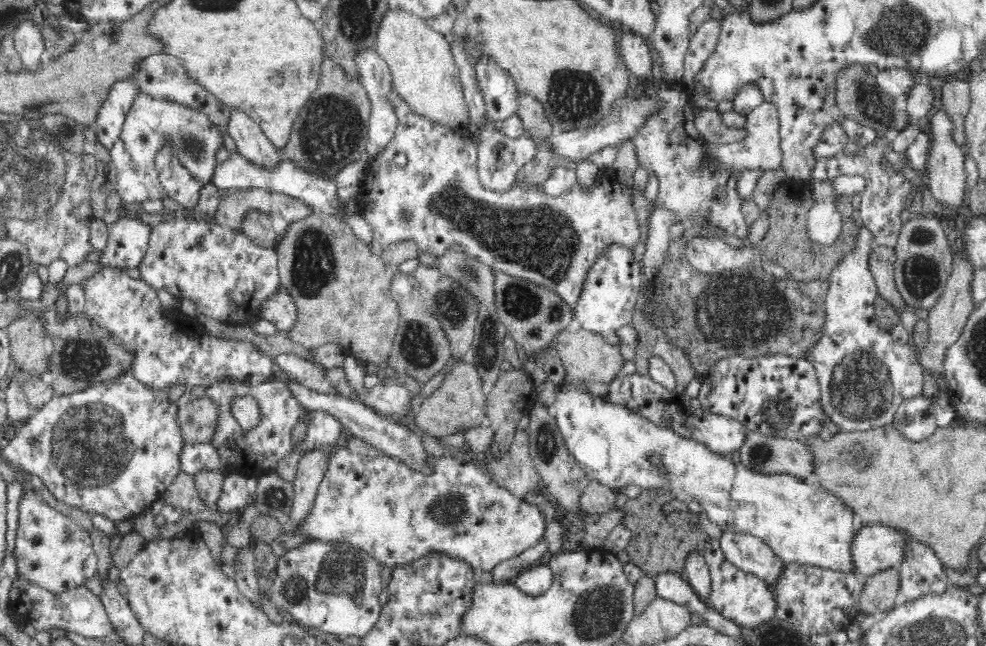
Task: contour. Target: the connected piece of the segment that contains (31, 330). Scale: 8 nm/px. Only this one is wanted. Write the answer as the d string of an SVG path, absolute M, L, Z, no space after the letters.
M34 316L11 320L6 328L10 352L18 370L27 376L42 376L48 372L50 345L42 322Z

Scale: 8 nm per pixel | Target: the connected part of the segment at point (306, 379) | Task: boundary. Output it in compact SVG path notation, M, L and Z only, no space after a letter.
M297 352L288 354L288 356L280 354L274 358L274 361L280 368L283 377L296 379L304 386L316 389L321 394L330 392L332 395L339 395L338 390L332 389L332 385L329 385L322 365L305 360Z

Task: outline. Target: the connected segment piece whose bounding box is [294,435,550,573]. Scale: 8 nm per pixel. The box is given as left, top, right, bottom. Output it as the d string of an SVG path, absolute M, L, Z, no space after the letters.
M348 435L344 445L330 451L326 474L318 485L316 496L307 513L303 516L302 520L298 520L298 524L294 528L294 534L298 534L298 536L302 534L304 538L308 538L312 542L348 543L354 545L367 552L371 558L379 560L380 565L388 565L391 568L394 565L416 560L418 557L432 551L444 551L449 555L456 555L460 559L468 561L478 573L483 570L490 572L491 568L495 567L498 562L518 556L522 551L525 551L528 547L536 546L538 542L545 538L544 532L546 532L546 527L550 523L546 520L546 513L538 505L516 498L507 490L500 488L489 476L488 472L491 471L491 467L482 465L474 457L472 457L471 462L468 462L468 464L463 464L461 460L450 459L450 457L438 458L431 456L431 458L433 458L434 462L432 474L420 474L419 472L410 471L408 467L400 464L397 460L390 459L390 457L385 456L382 452L371 448L370 444L364 442L362 439Z

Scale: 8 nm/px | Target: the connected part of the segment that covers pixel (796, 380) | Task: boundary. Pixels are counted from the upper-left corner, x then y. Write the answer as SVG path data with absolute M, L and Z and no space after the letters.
M727 354L701 375L702 386L695 399L705 411L736 419L748 431L776 438L806 440L819 435L829 417L822 407L822 390L816 374L812 361L802 357Z

